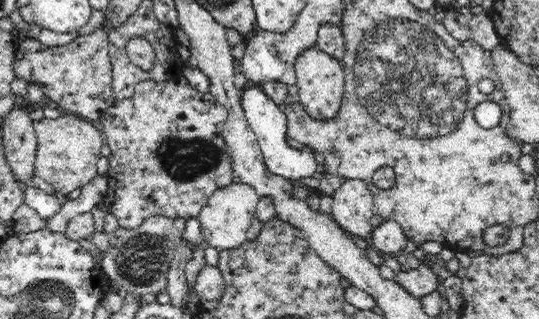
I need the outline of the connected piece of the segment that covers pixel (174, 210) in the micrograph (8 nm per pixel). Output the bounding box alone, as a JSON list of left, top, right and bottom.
[96,76,233,229]

